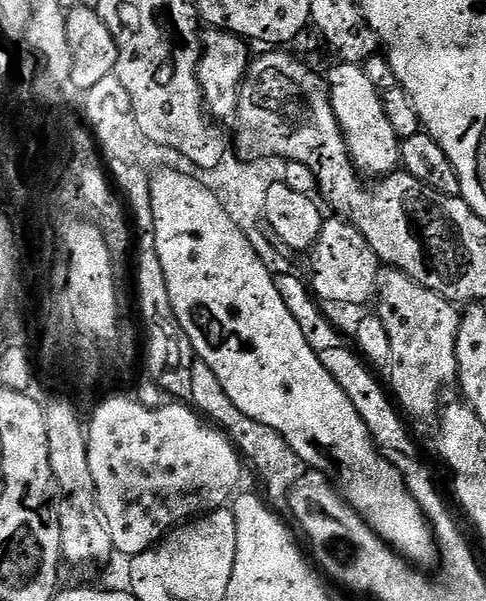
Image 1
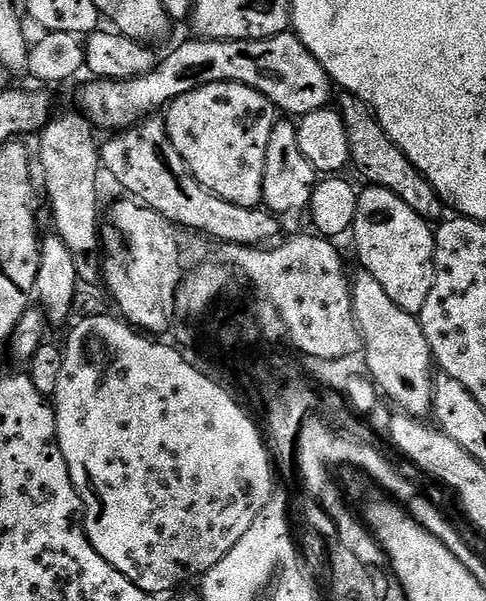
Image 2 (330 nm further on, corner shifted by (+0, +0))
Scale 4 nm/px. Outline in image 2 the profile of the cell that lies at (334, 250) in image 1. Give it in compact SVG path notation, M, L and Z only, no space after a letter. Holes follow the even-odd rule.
M145 118L132 128L126 128L123 132L117 132L111 138L105 139L102 144L102 168L108 172L125 188L129 197L135 198L146 208L153 208L162 218L169 220L171 224L179 224L180 227L191 230L196 234L203 234L213 241L222 244L242 244L245 246L264 246L275 241L280 228L276 225L277 217L263 207L247 208L238 206L234 202L226 202L222 197L215 196L210 189L202 186L198 178L190 170L190 166L174 150L174 146L168 137L168 126L163 119Z

